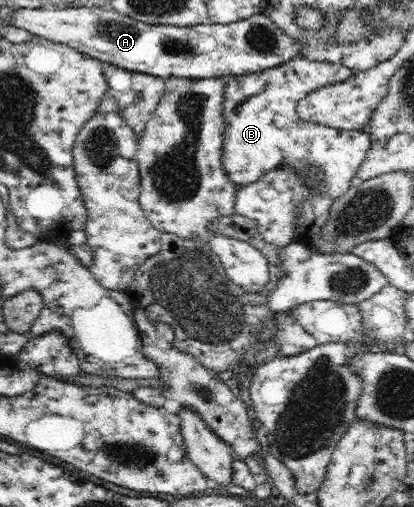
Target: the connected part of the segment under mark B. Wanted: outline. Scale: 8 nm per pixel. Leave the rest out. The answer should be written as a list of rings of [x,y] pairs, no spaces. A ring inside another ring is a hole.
[[[296,57],[279,67],[262,72],[226,75],[223,116],[226,122],[224,132],[222,166],[229,181],[237,186],[246,185],[263,174],[282,167],[293,167],[301,173],[306,184],[311,184],[314,193],[300,206],[295,243],[312,244],[314,250],[333,254],[333,243],[321,237],[333,200],[345,194],[351,186],[351,178],[357,175],[371,138],[363,130],[338,130],[316,122],[305,122],[297,114],[298,103],[312,91],[328,85],[344,82],[353,71],[331,62],[309,61]],[[323,172],[323,180],[311,179],[310,173]]]

